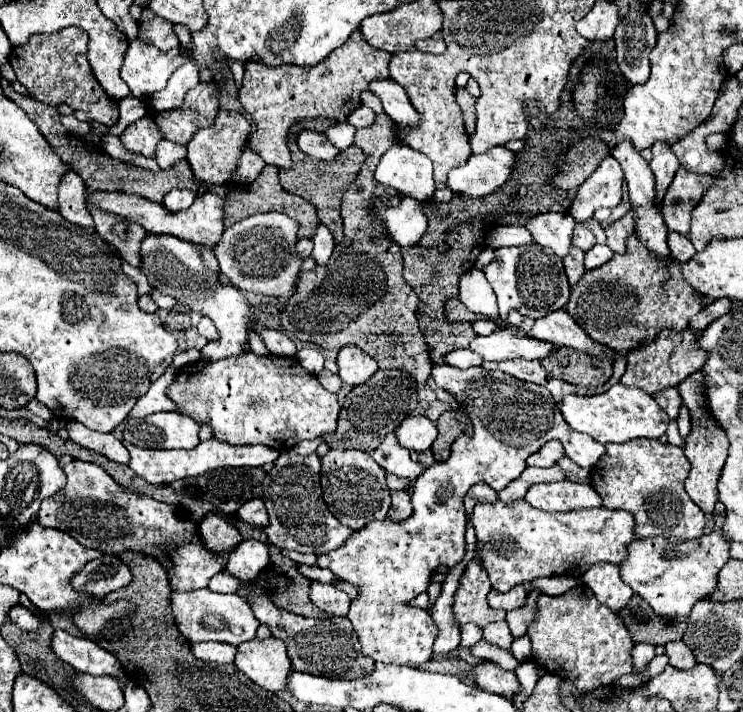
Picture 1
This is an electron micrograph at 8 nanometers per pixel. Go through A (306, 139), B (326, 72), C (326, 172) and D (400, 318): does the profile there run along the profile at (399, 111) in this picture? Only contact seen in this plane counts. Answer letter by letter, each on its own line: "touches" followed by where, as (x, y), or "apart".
A: apart
B: touches (376, 79)
C: apart
D: touches (389, 117)

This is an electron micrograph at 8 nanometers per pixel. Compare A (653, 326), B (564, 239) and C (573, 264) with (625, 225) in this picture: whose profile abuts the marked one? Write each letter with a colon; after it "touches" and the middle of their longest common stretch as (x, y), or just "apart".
A: touches (625, 245)
B: apart
C: apart

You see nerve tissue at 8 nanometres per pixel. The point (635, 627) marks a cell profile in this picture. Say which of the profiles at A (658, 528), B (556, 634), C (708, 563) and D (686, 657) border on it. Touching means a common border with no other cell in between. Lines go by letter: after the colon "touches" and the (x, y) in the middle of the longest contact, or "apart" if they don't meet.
A: apart
B: touches (627, 627)
C: touches (644, 601)
D: touches (672, 640)

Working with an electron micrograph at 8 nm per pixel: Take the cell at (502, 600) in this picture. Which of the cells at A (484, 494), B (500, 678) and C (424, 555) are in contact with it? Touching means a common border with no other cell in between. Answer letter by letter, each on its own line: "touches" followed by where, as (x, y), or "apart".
A: apart
B: apart
C: apart

